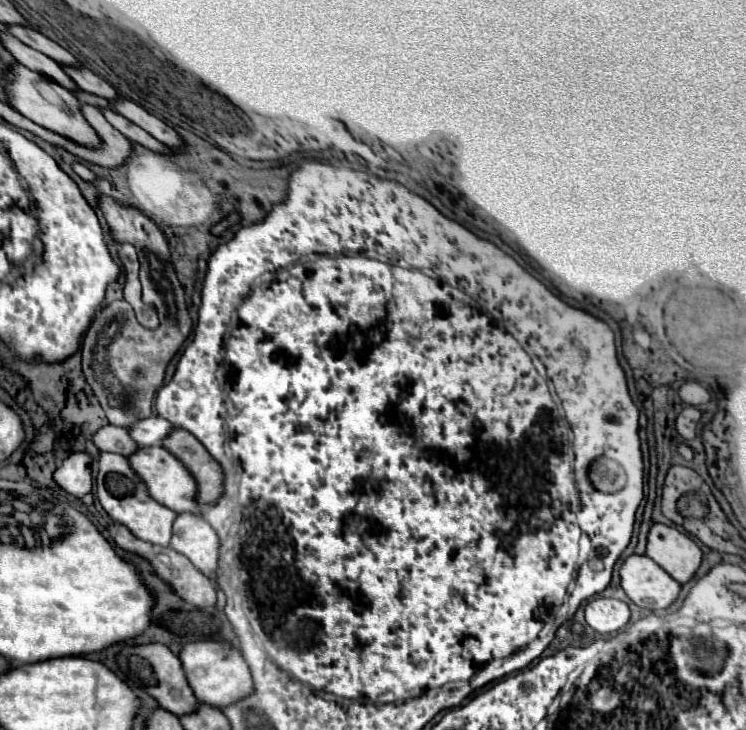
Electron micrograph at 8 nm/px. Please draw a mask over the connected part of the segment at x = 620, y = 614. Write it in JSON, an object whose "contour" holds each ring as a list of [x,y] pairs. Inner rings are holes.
{"contour":[[[594,599],[586,605],[586,625],[598,633],[620,631],[630,621],[630,607],[620,599]]]}

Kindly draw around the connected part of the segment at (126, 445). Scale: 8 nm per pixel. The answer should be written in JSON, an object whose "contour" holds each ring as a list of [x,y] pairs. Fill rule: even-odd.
{"contour":[[[108,425],[108,427],[102,427],[96,437],[94,437],[96,445],[102,449],[102,451],[112,451],[112,453],[120,453],[120,455],[134,455],[140,445],[134,443],[134,439],[130,437],[128,429],[126,427],[114,427],[114,425]]]}

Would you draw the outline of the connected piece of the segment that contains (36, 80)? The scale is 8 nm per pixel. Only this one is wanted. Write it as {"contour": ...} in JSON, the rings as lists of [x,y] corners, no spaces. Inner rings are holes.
{"contour":[[[16,65],[12,69],[12,73],[6,77],[6,85],[2,85],[6,89],[6,93],[10,95],[10,103],[12,107],[22,113],[24,117],[32,119],[34,123],[74,141],[74,143],[80,143],[84,147],[90,147],[90,149],[98,149],[102,145],[98,133],[90,127],[90,123],[84,119],[82,115],[82,109],[80,109],[80,101],[64,87],[60,87],[58,83],[54,83],[52,79],[46,79],[44,75],[38,75],[22,65]],[[50,91],[50,97],[46,97],[44,93]]]}

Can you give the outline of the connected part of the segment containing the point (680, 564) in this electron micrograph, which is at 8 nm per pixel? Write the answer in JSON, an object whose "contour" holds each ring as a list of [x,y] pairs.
{"contour":[[[662,523],[652,525],[646,555],[680,583],[688,583],[702,563],[700,545],[684,531]]]}

